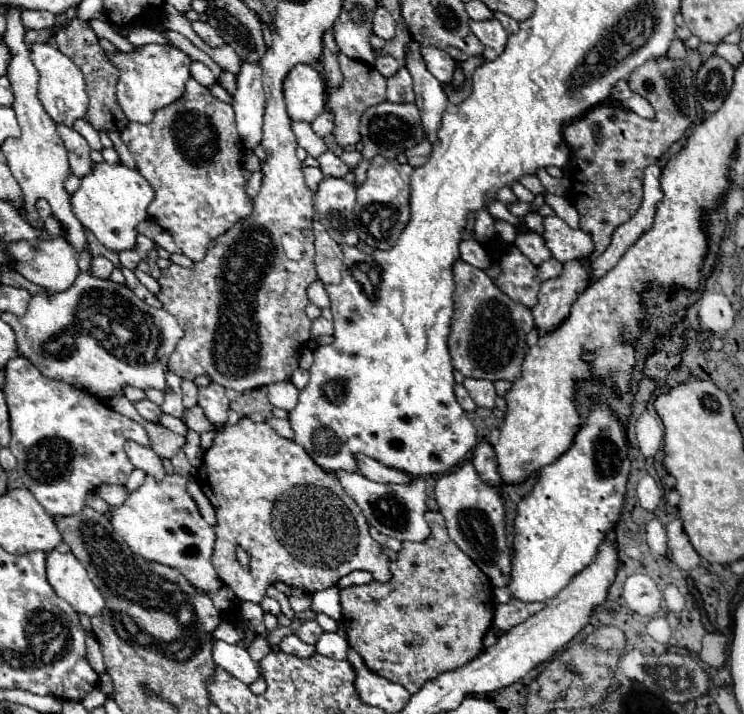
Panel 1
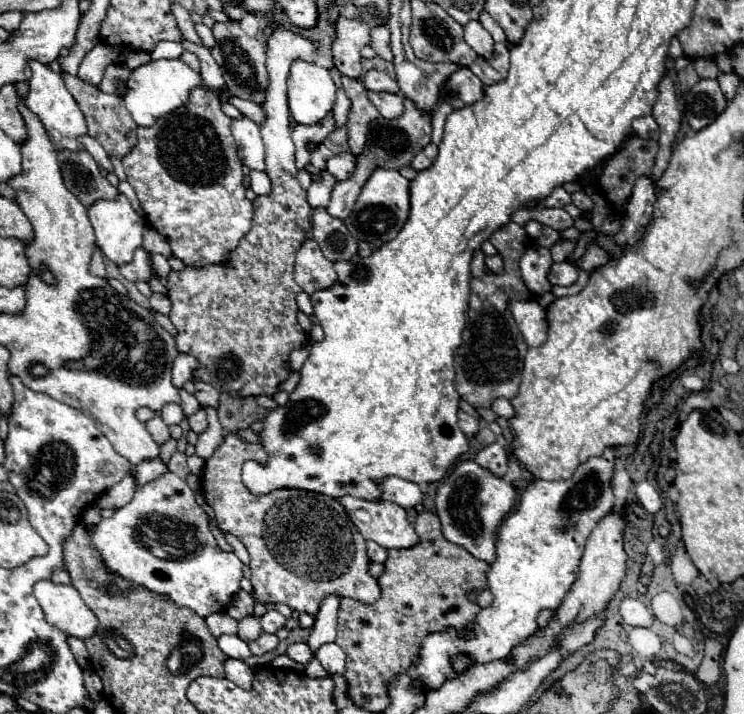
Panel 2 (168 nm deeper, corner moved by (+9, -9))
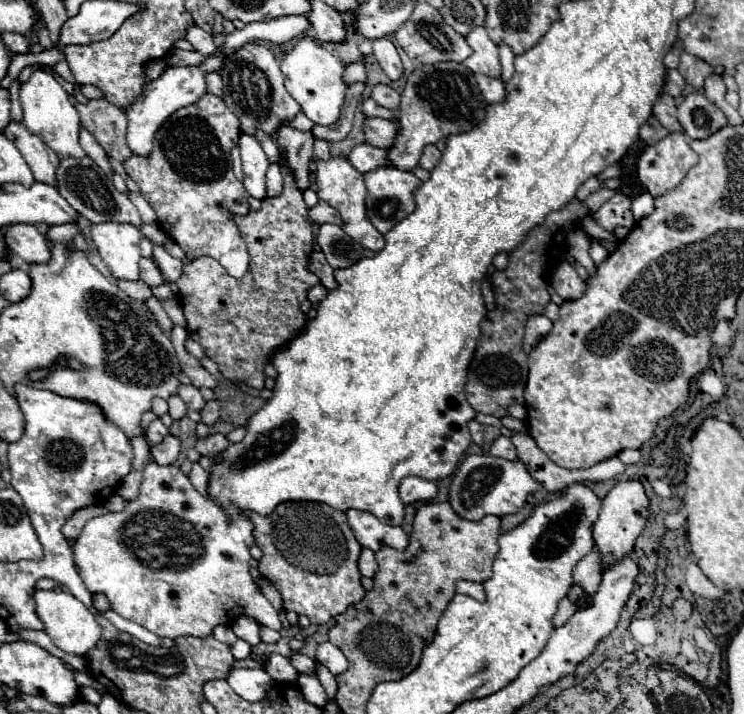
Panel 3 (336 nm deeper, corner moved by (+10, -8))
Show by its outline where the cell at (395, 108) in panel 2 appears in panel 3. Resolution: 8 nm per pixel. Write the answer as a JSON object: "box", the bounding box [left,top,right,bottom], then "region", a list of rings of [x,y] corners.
{"box":[362,99,392,119],"region":[[[364,99],[362,103],[362,113],[366,117],[384,117],[384,119],[390,119],[392,117],[392,111],[386,111],[384,107],[378,107],[372,99]]]}

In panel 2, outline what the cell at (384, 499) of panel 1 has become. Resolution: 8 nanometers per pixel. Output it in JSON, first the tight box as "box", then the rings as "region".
{"box":[339,496,419,550],"region":[[[341,496],[339,502],[343,504],[351,522],[359,528],[359,532],[365,540],[373,540],[387,550],[389,548],[411,548],[419,542],[417,532],[413,530],[411,522],[407,520],[407,512],[399,504],[389,502],[389,500],[361,500],[361,498],[353,498],[353,496]]]}

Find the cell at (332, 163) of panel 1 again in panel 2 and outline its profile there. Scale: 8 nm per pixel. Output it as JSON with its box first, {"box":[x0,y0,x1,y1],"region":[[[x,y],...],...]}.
{"box":[325,152,355,182],"region":[[[345,152],[345,154],[337,154],[333,158],[327,160],[327,168],[325,168],[331,176],[335,176],[339,182],[347,180],[351,176],[351,172],[355,170],[355,158]]]}

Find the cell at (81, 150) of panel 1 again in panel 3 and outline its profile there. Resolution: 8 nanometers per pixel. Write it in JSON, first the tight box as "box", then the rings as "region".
{"box":[58,157,142,229],"region":[[[70,157],[70,159],[64,159],[60,163],[60,167],[58,167],[58,191],[62,191],[62,195],[68,199],[68,203],[82,217],[86,217],[92,223],[114,221],[114,223],[130,223],[138,229],[142,227],[140,215],[138,215],[138,209],[134,207],[134,203],[114,187],[112,179],[104,171],[98,171],[98,165],[90,157],[84,157],[84,159]]]}

